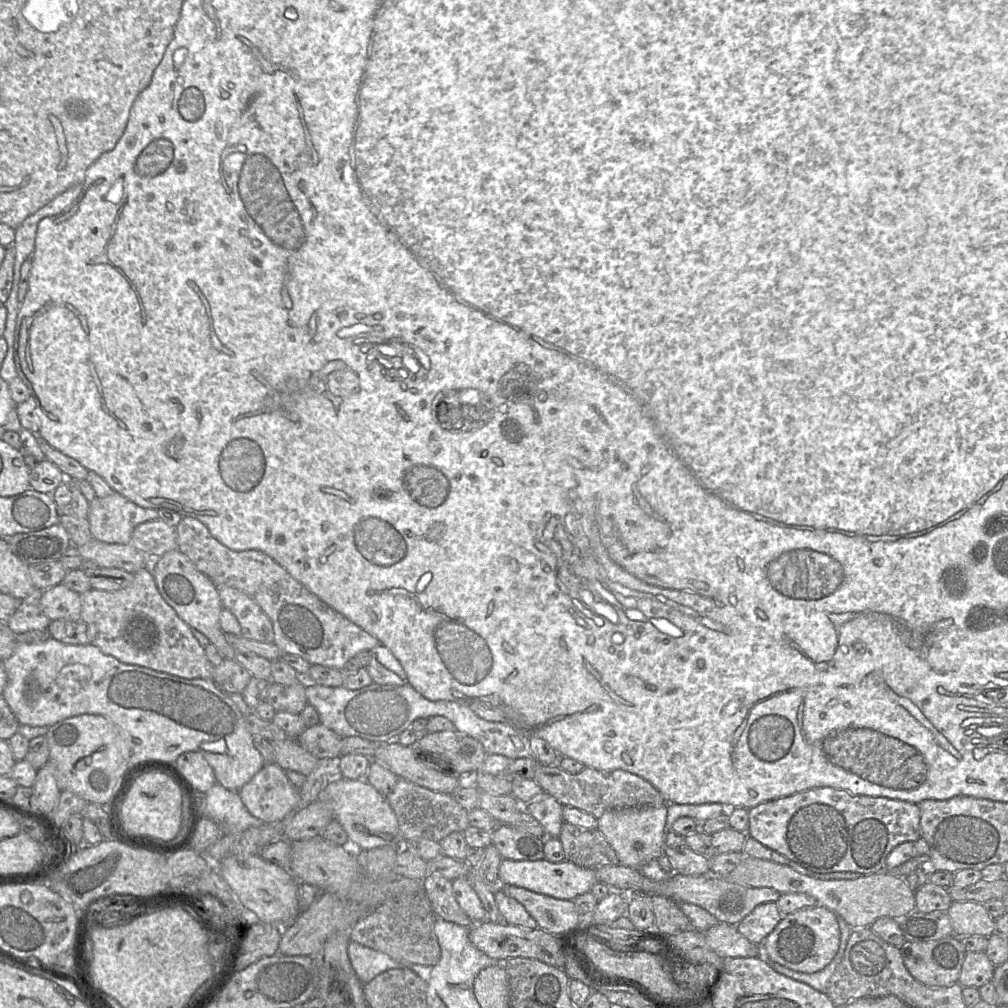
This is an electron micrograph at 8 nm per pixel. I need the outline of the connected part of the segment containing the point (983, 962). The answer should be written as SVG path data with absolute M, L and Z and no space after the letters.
M966 952L958 984L978 989L992 980L994 968L985 952Z

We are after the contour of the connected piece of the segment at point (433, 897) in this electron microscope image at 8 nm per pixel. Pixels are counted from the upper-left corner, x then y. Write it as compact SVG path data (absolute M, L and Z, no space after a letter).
M428 874L422 880L422 886L435 918L468 928L473 926L473 921L460 908L454 897L452 881L442 875Z

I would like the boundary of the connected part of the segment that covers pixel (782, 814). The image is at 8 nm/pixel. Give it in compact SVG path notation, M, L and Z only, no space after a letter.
M818 787L804 790L789 796L770 800L758 804L748 810L749 826L746 831L747 836L750 836L766 847L784 855L788 859L794 861L800 866L817 873L831 872L856 872L861 874L873 874L886 870L886 858L889 853L899 844L904 842L915 842L920 835L920 810L917 804L911 802L894 800L886 797L872 797L866 795L853 795L844 789L831 787Z

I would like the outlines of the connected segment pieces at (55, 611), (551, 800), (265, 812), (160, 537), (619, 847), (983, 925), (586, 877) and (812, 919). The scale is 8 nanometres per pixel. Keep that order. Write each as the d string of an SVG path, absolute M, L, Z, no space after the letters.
M61 583L39 593L37 604L51 621L59 619L77 622L81 619L80 594Z
M542 793L522 808L532 815L543 827L545 837L558 837L563 820L563 805L548 793Z
M275 763L263 766L238 794L247 810L263 823L284 820L299 807L299 789Z
M160 519L144 522L135 527L130 544L150 559L159 558L177 549L176 529Z
M667 803L665 806L610 809L597 819L597 829L614 849L619 864L640 869L664 854Z
M952 901L947 913L955 936L984 936L994 933L993 920L982 903L975 901Z
M502 859L498 881L500 885L514 885L557 899L573 900L578 895L589 892L591 887L599 882L594 869L581 867L567 860L553 863L546 859L534 861Z
M825 906L804 907L782 917L764 939L762 950L773 962L803 973L815 973L826 967L836 955L840 929L836 914Z

